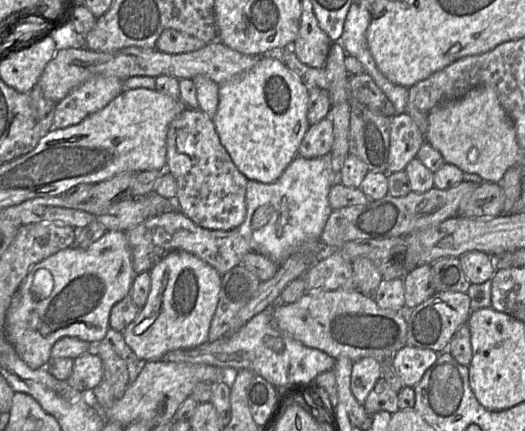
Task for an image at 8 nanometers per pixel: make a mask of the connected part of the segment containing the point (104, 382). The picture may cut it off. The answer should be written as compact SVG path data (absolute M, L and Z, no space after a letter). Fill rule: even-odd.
M110 327L94 351L102 360L103 376L90 397L96 405L107 410L134 383L147 361L136 356L125 343L122 332Z

